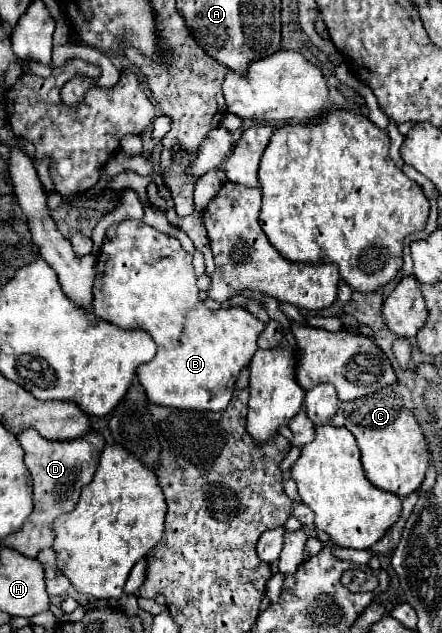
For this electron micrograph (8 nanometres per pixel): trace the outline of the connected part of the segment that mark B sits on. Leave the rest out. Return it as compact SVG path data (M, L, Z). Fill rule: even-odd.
M138 220L120 222L106 232L106 240L96 258L96 280L94 280L94 302L92 302L94 314L112 324L120 324L120 328L140 326L154 338L154 342L158 344L156 356L150 362L138 366L136 370L140 384L144 386L148 398L154 404L182 408L182 410L188 408L188 410L220 412L228 406L232 398L240 370L244 370L250 364L252 356L258 350L258 336L264 330L264 322L244 308L208 310L204 304L198 302L200 298L198 298L192 256L182 250L176 238L156 232L152 226L146 226L144 222ZM162 258L170 258L170 262L162 266Z

